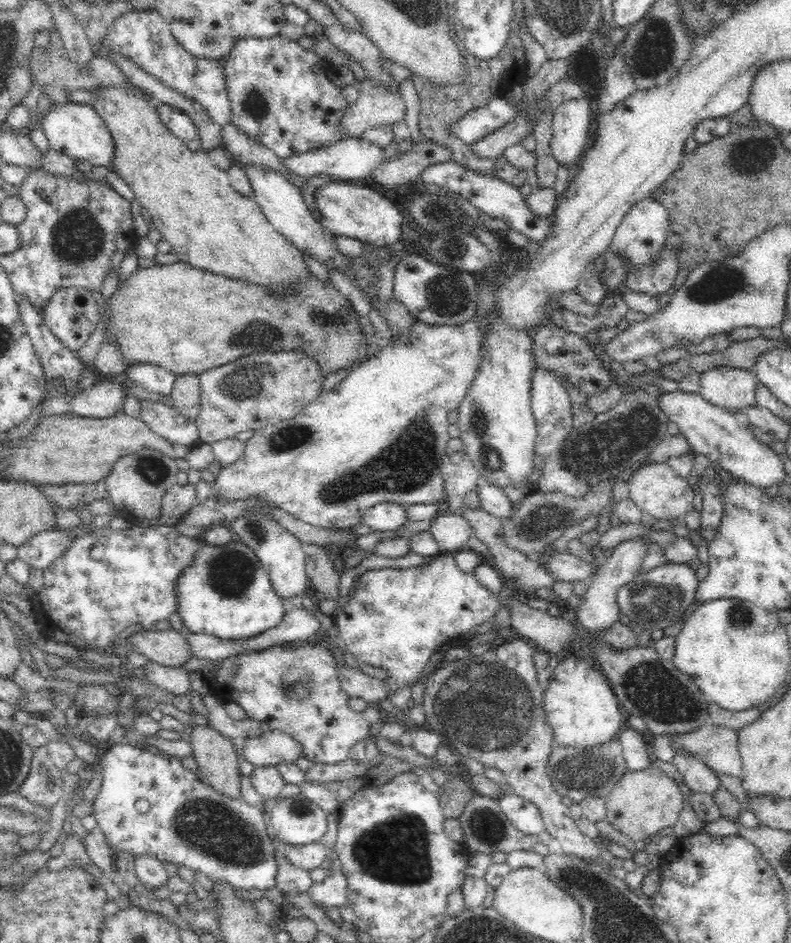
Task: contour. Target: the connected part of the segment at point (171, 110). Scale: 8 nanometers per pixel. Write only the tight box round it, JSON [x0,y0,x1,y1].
[157,104,201,152]

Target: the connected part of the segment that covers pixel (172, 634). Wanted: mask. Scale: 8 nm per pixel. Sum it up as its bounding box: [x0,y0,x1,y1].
[128,628,194,667]

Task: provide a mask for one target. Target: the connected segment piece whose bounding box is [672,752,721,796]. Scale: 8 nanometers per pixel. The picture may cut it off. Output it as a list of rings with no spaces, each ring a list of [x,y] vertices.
[[[676,752],[672,762],[682,775],[682,783],[687,784],[691,792],[713,796],[721,787],[716,773],[695,756]]]

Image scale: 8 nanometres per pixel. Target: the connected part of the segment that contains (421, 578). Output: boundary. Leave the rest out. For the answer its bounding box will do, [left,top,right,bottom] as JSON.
[333,553,499,692]

